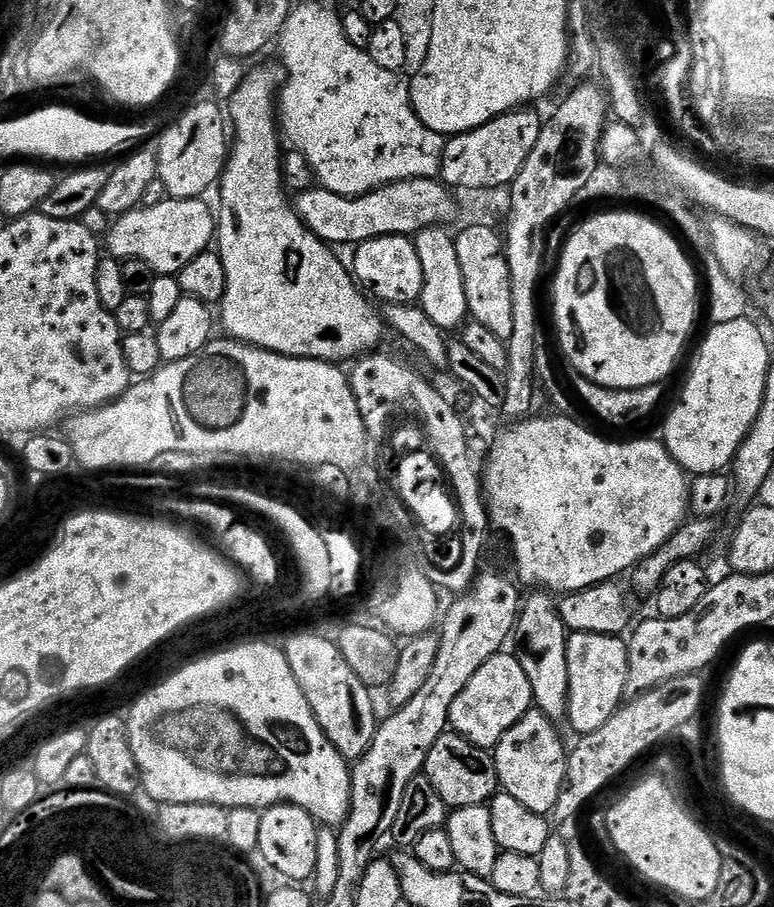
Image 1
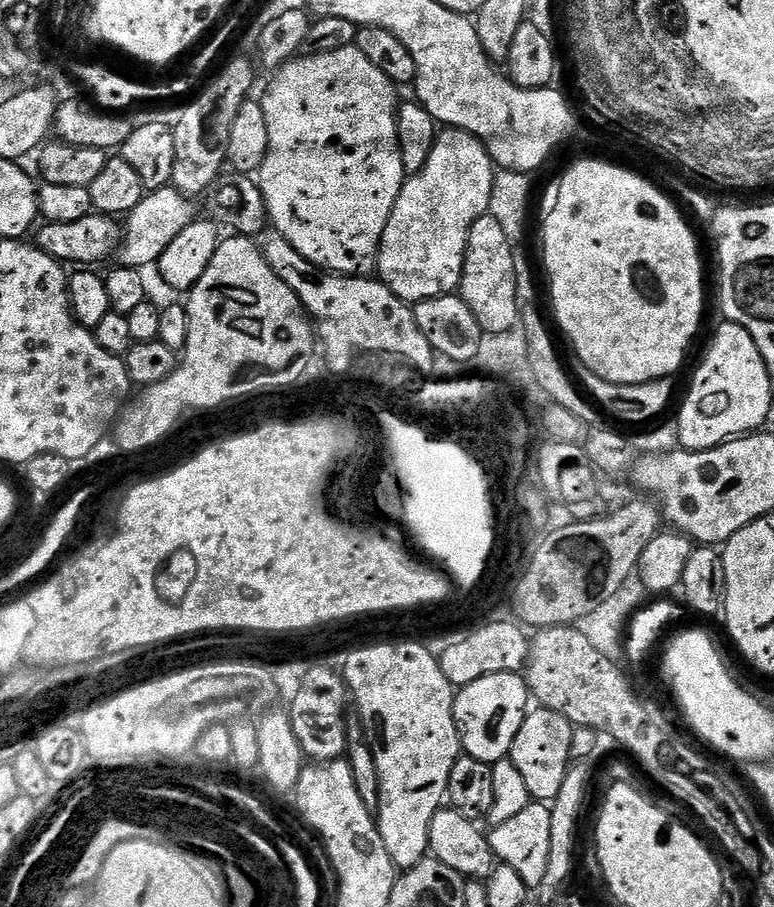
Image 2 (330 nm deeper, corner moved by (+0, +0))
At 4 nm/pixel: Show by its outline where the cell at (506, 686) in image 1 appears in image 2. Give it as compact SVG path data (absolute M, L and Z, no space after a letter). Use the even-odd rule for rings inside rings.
M520 672L486 674L486 678L478 678L459 689L455 698L454 722L463 755L490 765L505 759L511 753L514 738L518 730L522 730L524 717L530 711L530 693L525 677Z

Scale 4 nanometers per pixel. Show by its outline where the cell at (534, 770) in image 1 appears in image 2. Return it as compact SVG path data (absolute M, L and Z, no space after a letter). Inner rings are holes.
M533 707L524 717L522 730L518 730L518 735L514 738L510 759L526 781L526 790L530 790L533 801L551 802L558 798L558 790L562 790L562 782L566 782L566 774L574 760L573 731L572 723L550 708Z

